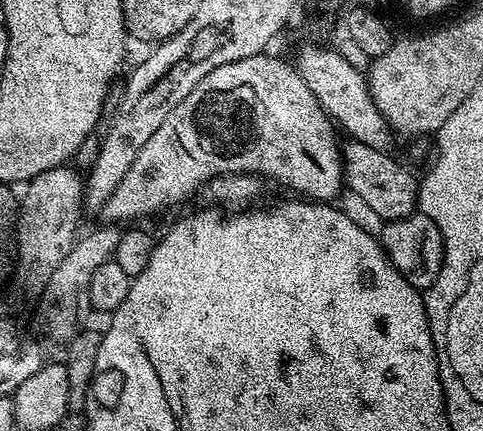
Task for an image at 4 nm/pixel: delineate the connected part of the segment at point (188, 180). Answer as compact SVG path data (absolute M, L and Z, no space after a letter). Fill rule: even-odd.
M262 54L243 58L239 62L227 62L227 66L219 66L215 70L211 70L211 74L207 74L207 78L203 78L203 82L199 82L199 86L195 86L195 90L191 90L191 94L187 94L187 98L183 98L183 102L179 102L179 106L175 106L175 110L171 110L171 114L167 114L167 119L159 125L159 130L155 130L155 134L151 134L151 138L147 138L143 150L139 150L139 154L135 154L135 162L131 162L131 170L127 170L123 182L119 182L119 186L115 186L115 192L111 194L111 198L107 198L107 202L103 202L99 213L100 219L103 218L105 220L102 221L117 226L122 223L120 220L133 222L136 221L133 220L136 216L149 216L152 212L161 212L164 208L171 207L172 204L183 203L192 192L200 193L210 180L215 179L216 176L226 176L228 172L252 172L262 178L270 176L271 179L278 180L281 184L290 184L297 191L294 193L314 202L336 201L335 198L340 192L343 192L345 183L343 148L340 143L337 145L338 129L328 113L321 108L320 103L297 72L296 67L290 61L288 64L287 61L280 60L277 56L269 55Z

